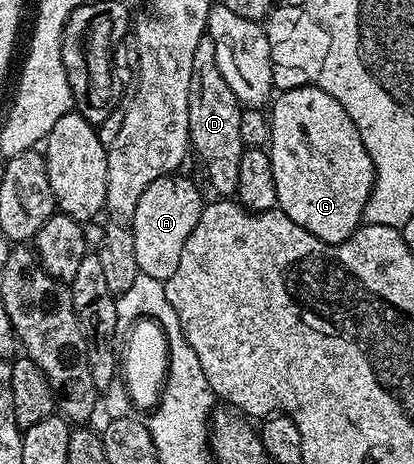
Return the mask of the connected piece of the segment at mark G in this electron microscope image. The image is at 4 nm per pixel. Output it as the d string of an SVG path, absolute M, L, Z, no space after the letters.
M311 84L281 91L273 99L268 117L277 209L328 244L348 240L363 225L362 213L374 187L374 165L352 116L340 108L340 100Z

